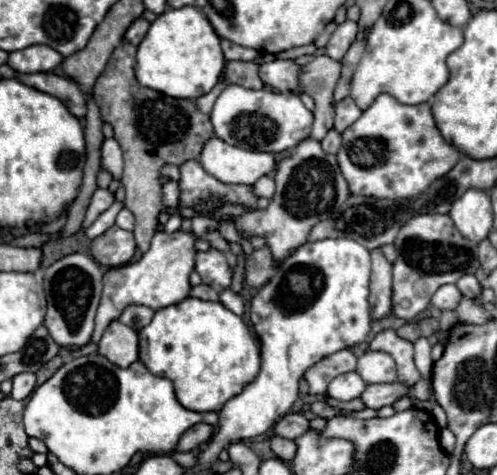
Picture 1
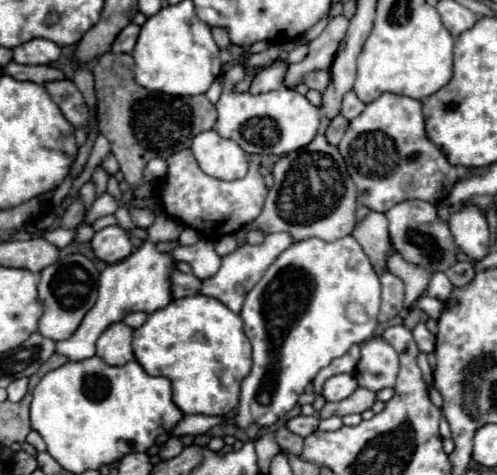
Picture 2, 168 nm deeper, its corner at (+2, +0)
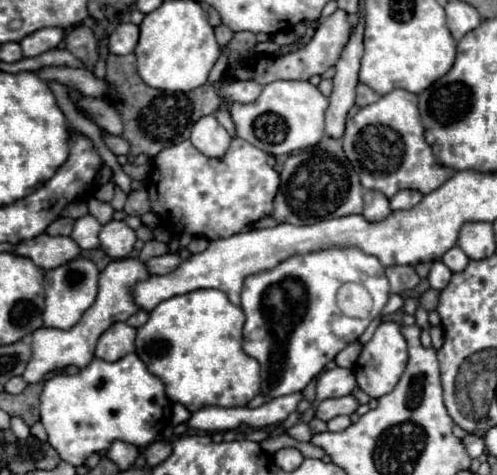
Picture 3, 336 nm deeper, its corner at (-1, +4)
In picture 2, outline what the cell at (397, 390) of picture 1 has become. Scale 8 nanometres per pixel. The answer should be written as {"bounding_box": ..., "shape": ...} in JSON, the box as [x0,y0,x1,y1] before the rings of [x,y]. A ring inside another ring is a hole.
{"bounding_box":[320,387,376,417],"shape":[[[358,387],[350,397],[338,401],[338,403],[326,403],[320,411],[320,417],[330,417],[330,415],[348,415],[348,413],[364,413],[370,409],[376,401],[376,391],[368,391],[364,387]]]}

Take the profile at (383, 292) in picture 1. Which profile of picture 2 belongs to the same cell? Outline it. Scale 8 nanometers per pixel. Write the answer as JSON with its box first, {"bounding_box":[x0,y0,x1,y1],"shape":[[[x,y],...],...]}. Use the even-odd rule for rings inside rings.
{"bounding_box":[352,211,390,273],"shape":[[[372,211],[354,231],[352,237],[362,245],[364,253],[368,255],[376,273],[386,273],[386,255],[390,251],[390,237],[388,237],[388,219],[384,213]]]}

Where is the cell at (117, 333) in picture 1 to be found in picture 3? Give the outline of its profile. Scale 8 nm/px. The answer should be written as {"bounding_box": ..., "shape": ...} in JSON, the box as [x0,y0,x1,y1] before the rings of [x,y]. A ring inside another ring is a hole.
{"bounding_box":[95,323,135,361],"shape":[[[113,323],[101,337],[95,349],[95,357],[103,361],[117,361],[135,351],[135,327],[127,323]]]}

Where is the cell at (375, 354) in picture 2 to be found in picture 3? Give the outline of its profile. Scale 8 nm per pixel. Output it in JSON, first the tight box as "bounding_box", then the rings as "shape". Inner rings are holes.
{"bounding_box":[353,321,407,397],"shape":[[[383,321],[375,329],[371,341],[367,341],[363,345],[357,365],[353,367],[353,373],[357,377],[359,389],[363,389],[369,397],[381,397],[381,395],[387,395],[387,391],[393,391],[395,383],[399,381],[401,373],[405,371],[405,365],[407,365],[407,343],[401,333],[401,325],[393,323],[393,321]]]}

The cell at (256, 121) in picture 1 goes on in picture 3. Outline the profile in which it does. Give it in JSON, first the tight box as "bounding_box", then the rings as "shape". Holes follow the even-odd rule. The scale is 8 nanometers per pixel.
{"bounding_box":[231,79,327,155],"shape":[[[279,79],[279,81],[273,81],[273,83],[265,85],[261,95],[253,103],[247,103],[247,105],[237,103],[237,105],[233,105],[231,107],[231,117],[233,117],[233,123],[237,127],[237,137],[249,141],[253,147],[257,147],[257,149],[261,149],[265,153],[283,155],[283,153],[313,147],[315,143],[321,141],[323,129],[325,129],[325,121],[323,121],[325,109],[327,109],[327,97],[315,85],[311,85],[309,81]]]}

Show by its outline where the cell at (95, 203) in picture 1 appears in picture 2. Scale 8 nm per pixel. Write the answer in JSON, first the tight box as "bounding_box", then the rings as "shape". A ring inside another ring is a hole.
{"bounding_box":[92,165,108,197],"shape":[[[100,165],[94,170],[92,181],[94,181],[94,185],[96,185],[96,197],[100,197],[100,195],[106,191],[106,181],[108,181],[108,175],[104,173],[104,169],[102,169]]]}

